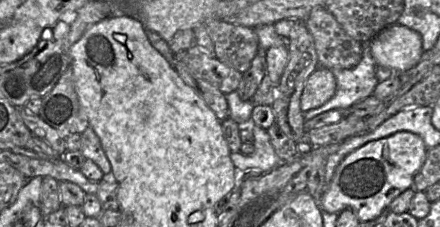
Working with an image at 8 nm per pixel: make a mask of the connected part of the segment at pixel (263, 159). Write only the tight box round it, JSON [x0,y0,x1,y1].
[230,123,284,172]

